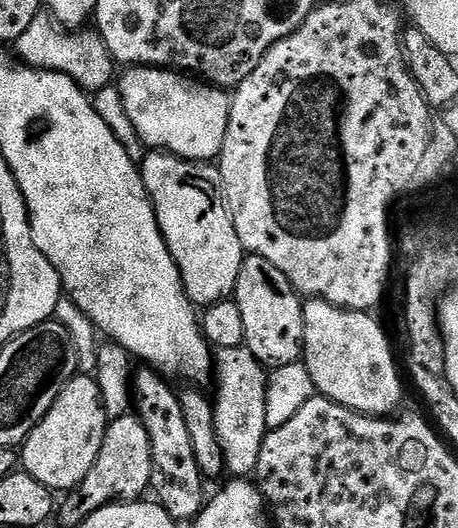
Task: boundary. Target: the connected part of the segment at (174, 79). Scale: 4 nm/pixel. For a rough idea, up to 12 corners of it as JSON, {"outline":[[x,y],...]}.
{"outline":[[177,69],[117,76],[147,148],[217,160],[231,96]]}

